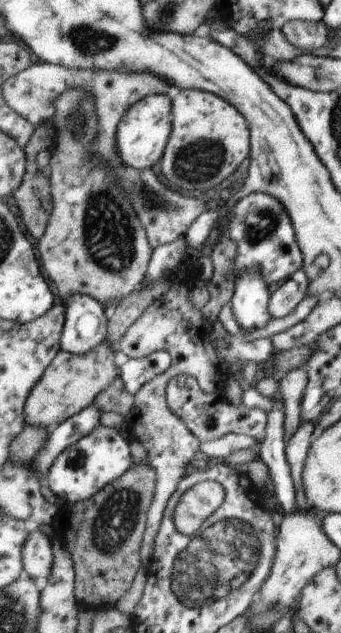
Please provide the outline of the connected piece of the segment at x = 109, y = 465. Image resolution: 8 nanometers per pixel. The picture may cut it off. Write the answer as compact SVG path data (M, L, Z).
M100 424L90 435L80 439L74 445L70 445L54 461L46 479L64 504L74 504L93 498L110 483L120 479L132 465L130 443L122 430Z

